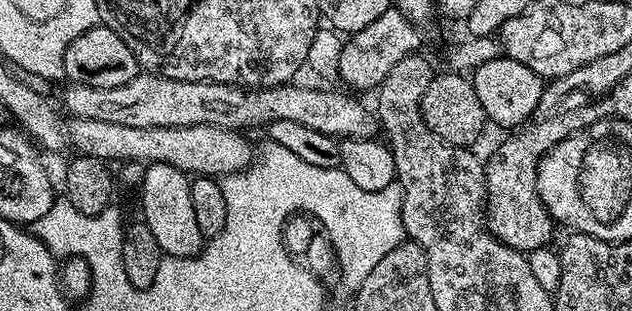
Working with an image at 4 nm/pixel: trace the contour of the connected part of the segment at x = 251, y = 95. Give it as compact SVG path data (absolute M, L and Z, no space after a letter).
M140 73L128 85L116 89L96 89L83 83L70 83L66 91L66 107L73 117L92 117L96 121L113 121L133 127L187 127L216 125L227 129L247 129L268 125L272 121L300 121L308 129L333 135L339 140L373 140L380 124L353 94L342 91L317 91L314 87L260 87L247 89L230 83L208 81L176 81L163 75Z

